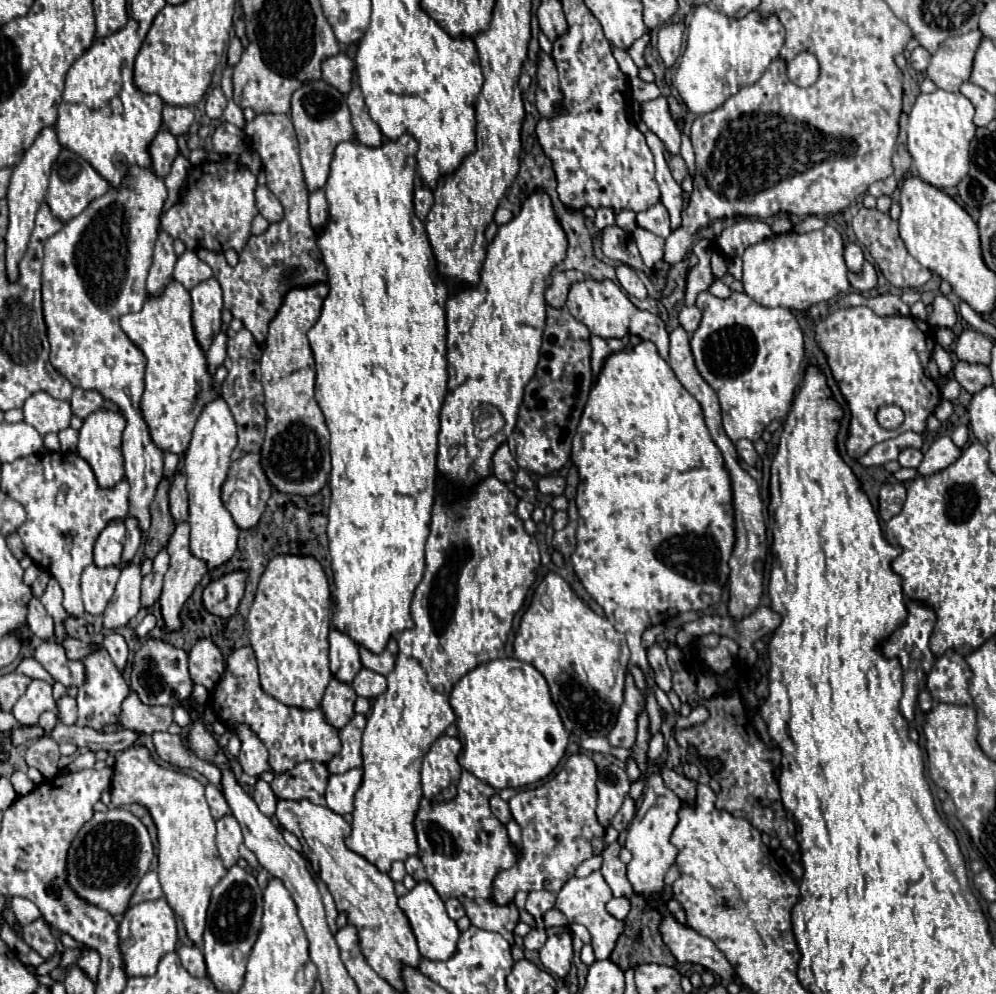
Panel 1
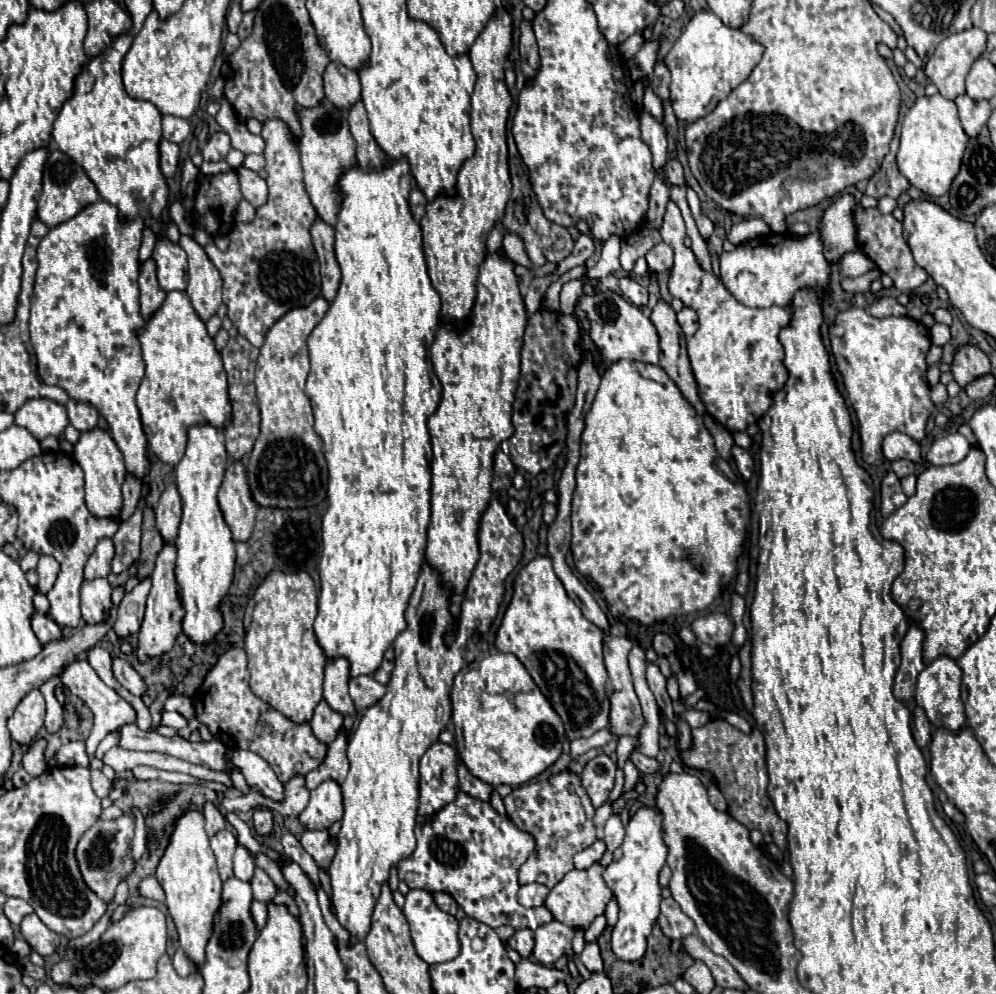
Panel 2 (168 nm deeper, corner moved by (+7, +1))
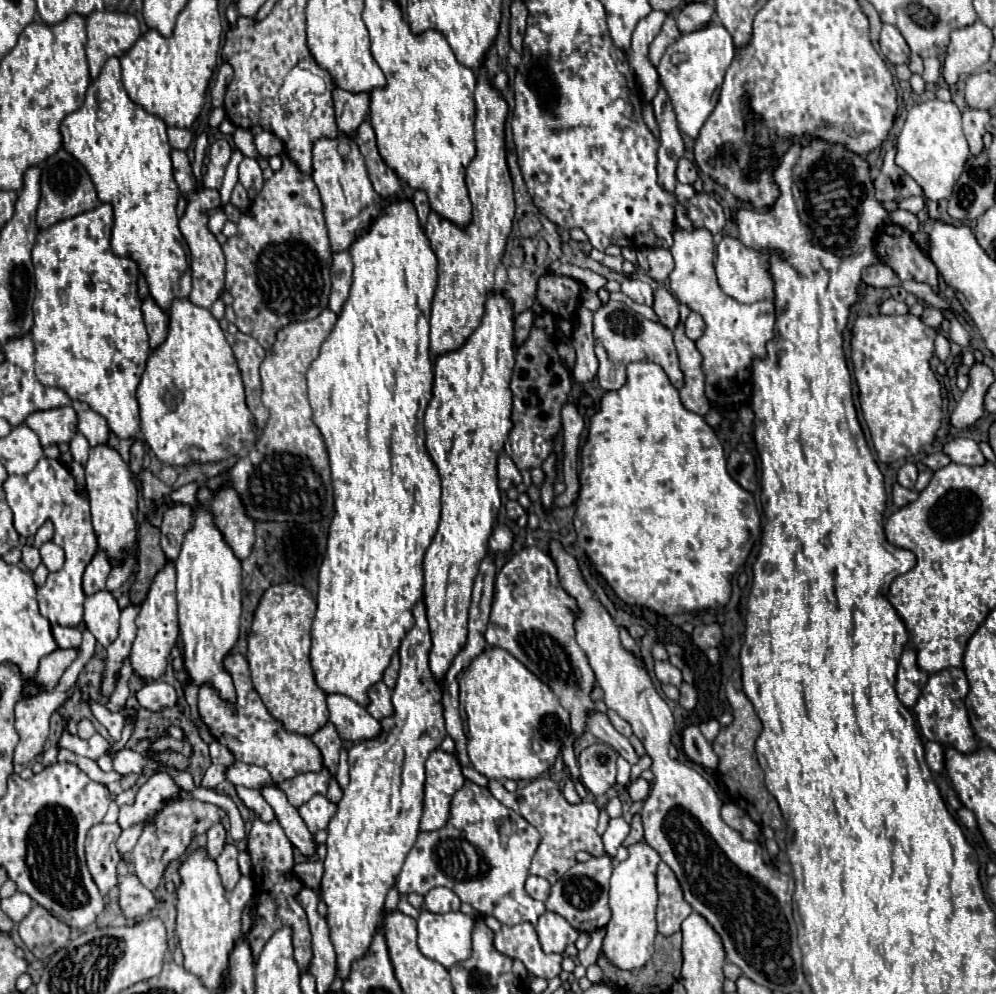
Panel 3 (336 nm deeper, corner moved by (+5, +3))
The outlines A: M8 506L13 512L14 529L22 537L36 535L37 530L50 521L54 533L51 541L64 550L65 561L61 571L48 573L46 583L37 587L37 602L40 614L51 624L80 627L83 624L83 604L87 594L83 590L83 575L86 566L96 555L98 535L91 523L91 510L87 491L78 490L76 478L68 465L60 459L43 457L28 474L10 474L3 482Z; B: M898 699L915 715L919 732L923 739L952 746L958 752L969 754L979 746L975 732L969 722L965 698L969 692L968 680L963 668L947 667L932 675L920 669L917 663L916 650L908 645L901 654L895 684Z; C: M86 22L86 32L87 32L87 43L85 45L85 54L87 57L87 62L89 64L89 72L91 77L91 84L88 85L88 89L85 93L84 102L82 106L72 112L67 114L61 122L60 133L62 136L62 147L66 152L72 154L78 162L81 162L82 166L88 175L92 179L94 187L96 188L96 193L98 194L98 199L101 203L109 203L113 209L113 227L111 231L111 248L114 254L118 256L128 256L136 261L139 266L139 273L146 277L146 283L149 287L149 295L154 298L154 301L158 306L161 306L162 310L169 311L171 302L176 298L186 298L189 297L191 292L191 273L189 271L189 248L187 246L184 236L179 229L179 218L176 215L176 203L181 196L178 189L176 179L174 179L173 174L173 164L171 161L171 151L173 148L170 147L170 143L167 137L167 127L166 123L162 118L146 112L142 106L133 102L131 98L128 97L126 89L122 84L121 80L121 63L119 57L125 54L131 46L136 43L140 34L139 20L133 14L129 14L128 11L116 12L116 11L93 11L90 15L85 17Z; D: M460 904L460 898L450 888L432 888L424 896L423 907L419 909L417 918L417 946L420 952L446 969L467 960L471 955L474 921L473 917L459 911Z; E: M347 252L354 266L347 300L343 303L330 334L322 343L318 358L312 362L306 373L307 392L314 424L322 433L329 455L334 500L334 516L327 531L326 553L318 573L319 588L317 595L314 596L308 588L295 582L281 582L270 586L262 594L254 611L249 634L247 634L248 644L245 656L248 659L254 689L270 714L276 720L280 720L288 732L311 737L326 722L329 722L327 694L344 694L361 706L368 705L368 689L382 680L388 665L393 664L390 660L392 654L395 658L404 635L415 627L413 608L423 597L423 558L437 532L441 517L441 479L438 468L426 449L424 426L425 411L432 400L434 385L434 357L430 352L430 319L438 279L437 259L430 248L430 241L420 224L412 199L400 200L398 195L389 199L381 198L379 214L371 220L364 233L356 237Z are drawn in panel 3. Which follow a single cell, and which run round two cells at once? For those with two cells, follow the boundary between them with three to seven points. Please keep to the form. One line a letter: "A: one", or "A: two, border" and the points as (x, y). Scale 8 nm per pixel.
A: one
B: two, border (929, 675), (927, 681), (921, 687), (912, 709)
C: two, border (118, 57), (112, 55), (103, 64), (99, 74), (91, 81)
D: two, border (422, 907), (436, 913), (458, 911)
E: two, border (316, 596), (316, 608), (310, 626), (309, 661), (315, 682), (326, 694)

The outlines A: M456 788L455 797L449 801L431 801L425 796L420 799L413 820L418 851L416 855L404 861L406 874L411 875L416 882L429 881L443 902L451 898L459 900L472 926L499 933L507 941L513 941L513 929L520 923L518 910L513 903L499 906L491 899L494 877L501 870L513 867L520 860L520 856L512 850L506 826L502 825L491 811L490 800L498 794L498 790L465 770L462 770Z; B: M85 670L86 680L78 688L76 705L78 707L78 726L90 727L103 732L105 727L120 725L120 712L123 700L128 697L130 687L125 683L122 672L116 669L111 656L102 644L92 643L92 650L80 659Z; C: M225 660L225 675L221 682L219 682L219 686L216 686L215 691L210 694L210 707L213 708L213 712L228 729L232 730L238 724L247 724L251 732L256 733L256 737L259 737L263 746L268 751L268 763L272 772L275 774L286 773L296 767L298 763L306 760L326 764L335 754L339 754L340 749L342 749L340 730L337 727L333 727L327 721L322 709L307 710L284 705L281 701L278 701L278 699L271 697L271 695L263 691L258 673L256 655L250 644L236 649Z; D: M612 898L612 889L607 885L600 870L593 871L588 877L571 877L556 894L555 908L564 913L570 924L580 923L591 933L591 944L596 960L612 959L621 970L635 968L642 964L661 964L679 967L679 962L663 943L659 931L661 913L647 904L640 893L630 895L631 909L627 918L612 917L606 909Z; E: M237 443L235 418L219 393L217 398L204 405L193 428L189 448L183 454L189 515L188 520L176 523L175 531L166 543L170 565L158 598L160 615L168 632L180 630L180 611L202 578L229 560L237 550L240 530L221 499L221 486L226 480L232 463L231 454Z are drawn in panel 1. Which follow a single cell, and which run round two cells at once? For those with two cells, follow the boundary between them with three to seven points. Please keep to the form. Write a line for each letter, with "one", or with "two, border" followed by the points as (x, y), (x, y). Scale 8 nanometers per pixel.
A: one
B: one
C: one
D: two, border (623, 919), (625, 923), (624, 929), (616, 940), (610, 952), (610, 957)
E: two, border (188, 520), (190, 550), (206, 562), (209, 570)

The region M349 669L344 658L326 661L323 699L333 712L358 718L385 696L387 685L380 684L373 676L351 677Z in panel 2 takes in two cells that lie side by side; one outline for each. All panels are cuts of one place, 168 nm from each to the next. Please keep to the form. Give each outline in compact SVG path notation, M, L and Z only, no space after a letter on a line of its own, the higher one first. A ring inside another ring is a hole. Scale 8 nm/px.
M344 658L326 661L323 699L333 712L338 712L343 717L358 718L360 713L349 696L349 680L351 680L349 669L349 662Z
M361 675L349 680L349 696L360 714L379 702L386 692L387 685L380 684L373 676Z

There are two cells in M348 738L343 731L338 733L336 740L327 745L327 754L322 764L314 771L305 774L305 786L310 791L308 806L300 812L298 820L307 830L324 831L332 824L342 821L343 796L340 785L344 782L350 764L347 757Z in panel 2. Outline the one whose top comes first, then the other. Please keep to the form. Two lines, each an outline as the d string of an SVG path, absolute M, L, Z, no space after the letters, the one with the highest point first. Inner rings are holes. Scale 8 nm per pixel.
M343 731L338 733L336 740L327 745L327 754L322 764L314 771L305 774L305 786L314 790L326 780L334 780L341 785L348 774L350 764L347 757L348 738Z
M326 780L310 791L308 806L300 812L298 820L307 830L324 831L335 822L342 821L343 812L343 796L340 785L334 780Z

